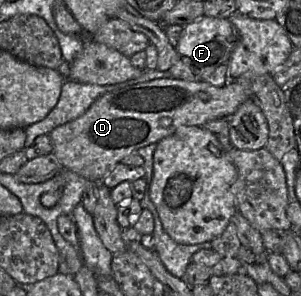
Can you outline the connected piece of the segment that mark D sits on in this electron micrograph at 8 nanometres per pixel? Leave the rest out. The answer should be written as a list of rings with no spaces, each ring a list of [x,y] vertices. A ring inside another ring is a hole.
[[[162,78],[129,85],[101,96],[83,115],[53,129],[49,134],[53,144],[52,152],[65,169],[75,172],[87,181],[99,183],[117,164],[122,163],[126,156],[138,149],[157,144],[173,135],[178,128],[204,126],[215,119],[229,118],[248,99],[244,86],[237,82],[228,82],[223,87],[216,87],[206,81]]]

